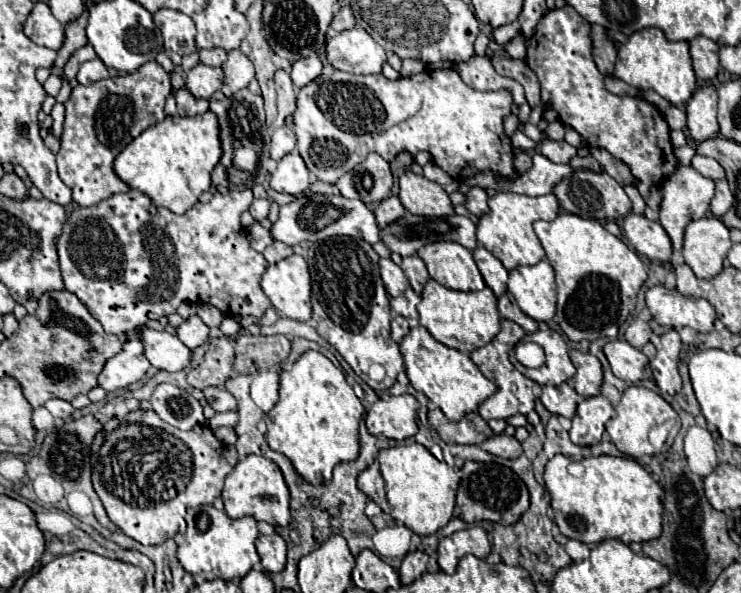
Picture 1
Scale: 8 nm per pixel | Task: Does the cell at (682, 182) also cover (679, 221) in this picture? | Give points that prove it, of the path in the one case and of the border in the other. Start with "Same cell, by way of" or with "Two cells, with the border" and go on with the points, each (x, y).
Same cell, by way of (679, 202)

